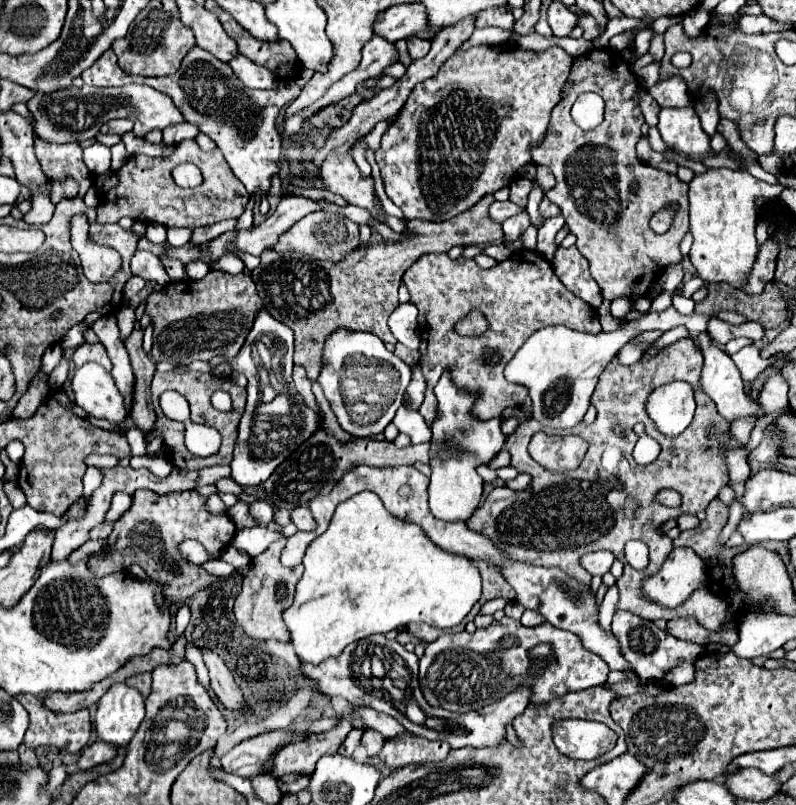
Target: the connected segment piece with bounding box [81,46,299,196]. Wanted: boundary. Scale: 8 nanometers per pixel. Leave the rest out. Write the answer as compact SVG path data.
M193 48L181 68L173 76L147 78L133 76L119 68L117 56L113 50L105 50L101 58L81 74L83 82L89 86L125 86L131 82L145 84L165 92L179 112L185 116L185 122L191 122L199 128L201 134L209 136L217 148L223 152L235 176L243 182L249 196L267 196L271 190L273 176L279 174L281 158L281 130L279 130L279 112L285 104L293 102L299 96L299 86L295 82L279 84L275 90L251 90L237 80L229 64L217 60L201 48Z

